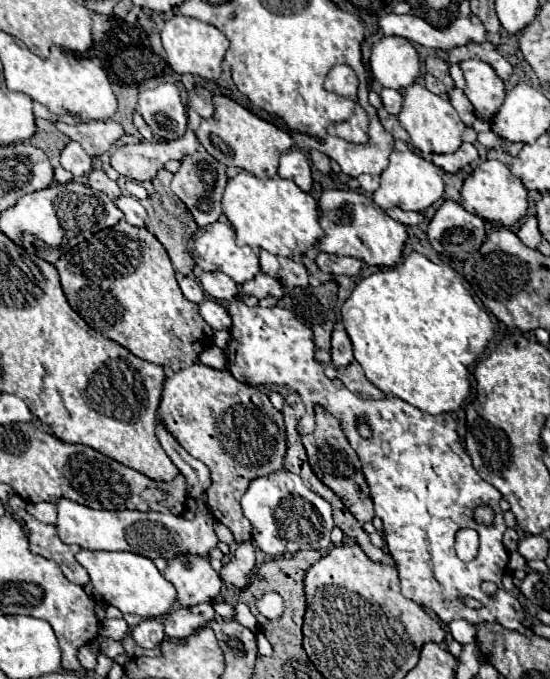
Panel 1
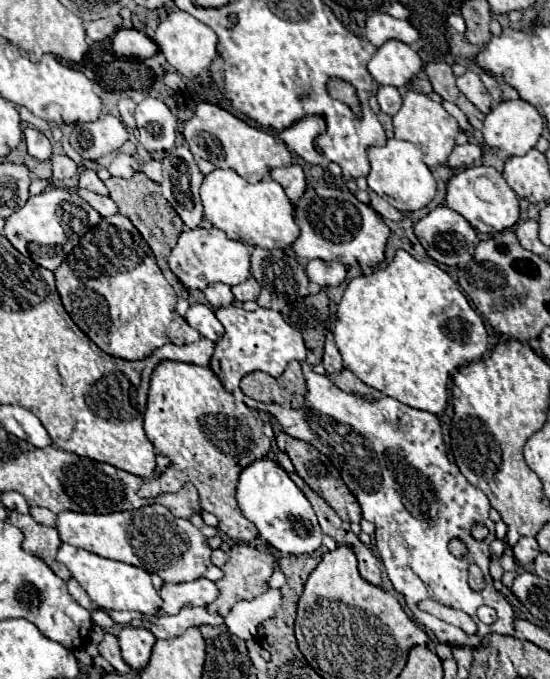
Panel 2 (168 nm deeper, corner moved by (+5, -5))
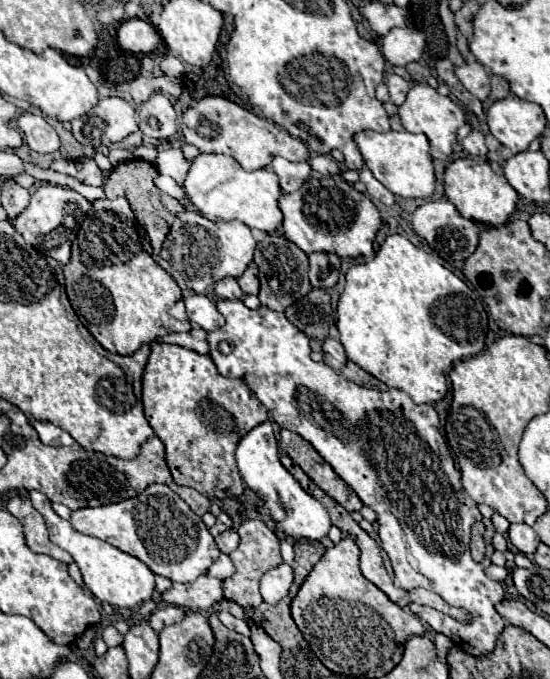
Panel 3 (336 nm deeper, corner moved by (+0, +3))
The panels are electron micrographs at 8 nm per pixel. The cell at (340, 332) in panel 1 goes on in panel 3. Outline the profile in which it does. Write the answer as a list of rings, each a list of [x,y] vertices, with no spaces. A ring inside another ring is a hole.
[[[327,338],[325,340],[325,344],[323,344],[323,362],[327,364],[327,366],[331,366],[333,370],[341,370],[343,366],[345,366],[345,362],[347,362],[347,356],[345,356],[345,350],[343,350],[343,344],[339,342],[339,340],[335,340],[335,338]]]

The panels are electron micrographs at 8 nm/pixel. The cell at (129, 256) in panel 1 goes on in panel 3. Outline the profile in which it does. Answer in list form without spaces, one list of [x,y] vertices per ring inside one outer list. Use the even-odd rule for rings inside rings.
[[[125,198],[95,200],[89,216],[81,224],[79,254],[63,266],[65,288],[71,306],[83,326],[97,342],[115,354],[133,354],[143,344],[171,332],[189,332],[191,322],[181,322],[169,314],[181,298],[177,282],[151,258],[151,242],[135,222]]]

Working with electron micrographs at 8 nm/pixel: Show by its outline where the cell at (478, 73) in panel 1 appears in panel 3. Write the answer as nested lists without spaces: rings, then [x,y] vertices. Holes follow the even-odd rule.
[[[479,62],[463,64],[463,66],[455,68],[455,76],[457,76],[459,82],[461,82],[473,96],[477,96],[481,102],[485,102],[485,100],[489,98],[489,92],[491,92],[489,74],[483,70],[483,66],[481,66]]]

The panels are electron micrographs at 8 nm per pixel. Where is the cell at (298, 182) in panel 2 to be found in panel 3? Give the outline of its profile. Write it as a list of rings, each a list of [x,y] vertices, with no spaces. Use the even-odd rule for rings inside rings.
[[[277,156],[271,162],[271,168],[279,176],[283,192],[295,192],[295,190],[299,190],[301,184],[311,174],[311,166],[307,162],[289,162],[289,160],[281,158],[281,156]]]

